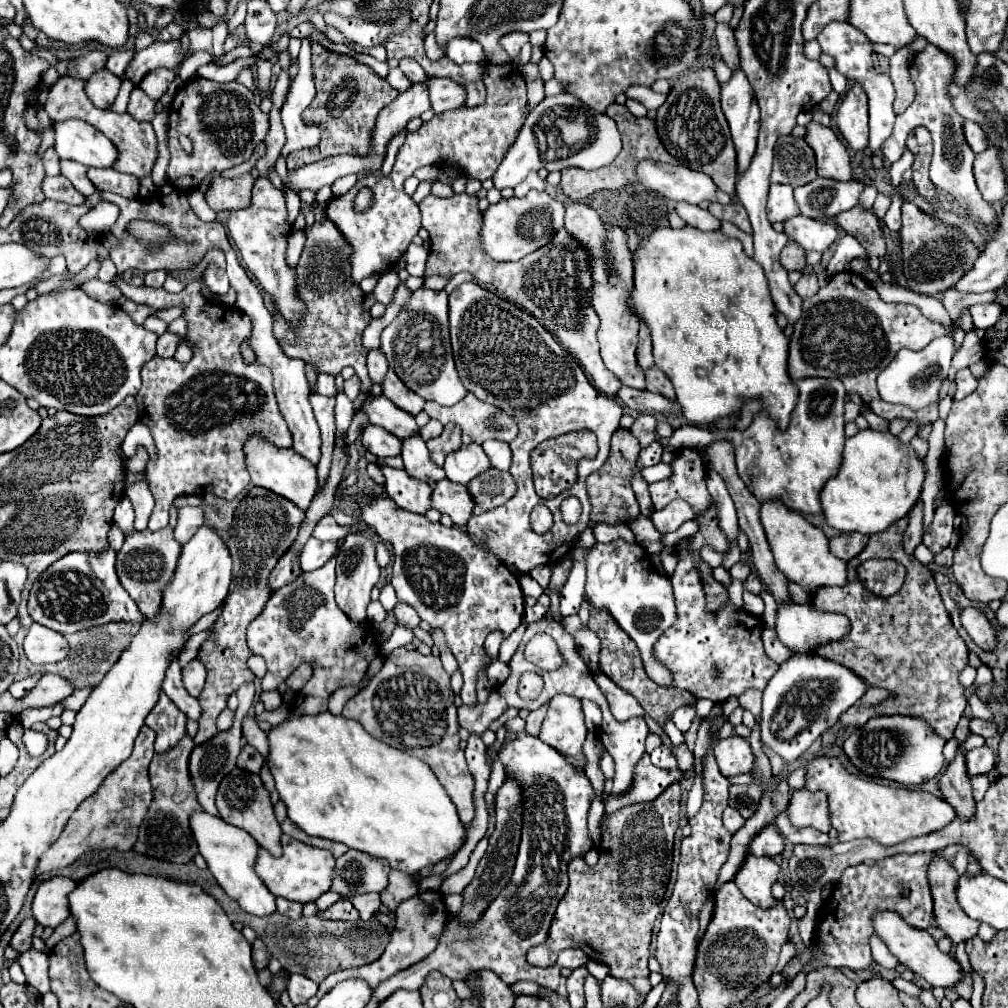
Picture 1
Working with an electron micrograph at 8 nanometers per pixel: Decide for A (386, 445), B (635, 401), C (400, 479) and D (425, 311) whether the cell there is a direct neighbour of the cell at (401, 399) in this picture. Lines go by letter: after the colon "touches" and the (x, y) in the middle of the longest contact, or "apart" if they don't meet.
A: apart
B: apart
C: apart
D: touches (406, 384)

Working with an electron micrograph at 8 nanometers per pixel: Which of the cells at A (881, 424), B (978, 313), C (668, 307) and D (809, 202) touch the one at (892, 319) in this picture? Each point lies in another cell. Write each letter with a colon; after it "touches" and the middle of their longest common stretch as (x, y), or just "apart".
A: touches (875, 413)
B: apart
C: touches (787, 361)
D: apart

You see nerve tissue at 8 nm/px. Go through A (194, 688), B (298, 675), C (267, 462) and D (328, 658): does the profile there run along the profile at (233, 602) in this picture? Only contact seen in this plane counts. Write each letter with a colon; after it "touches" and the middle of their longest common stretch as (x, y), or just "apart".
A: touches (205, 676)
B: apart
C: touches (281, 495)
D: touches (253, 620)

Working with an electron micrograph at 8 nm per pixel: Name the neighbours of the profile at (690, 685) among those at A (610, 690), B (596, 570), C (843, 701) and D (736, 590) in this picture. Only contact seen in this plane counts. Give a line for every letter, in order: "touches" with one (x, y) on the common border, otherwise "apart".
A: apart
B: touches (664, 631)
C: touches (771, 676)
D: touches (735, 606)

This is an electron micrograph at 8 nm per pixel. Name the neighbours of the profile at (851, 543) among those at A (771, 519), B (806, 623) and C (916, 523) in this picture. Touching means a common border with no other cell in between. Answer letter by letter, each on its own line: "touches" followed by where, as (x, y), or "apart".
A: touches (834, 553)
B: apart
C: apart

